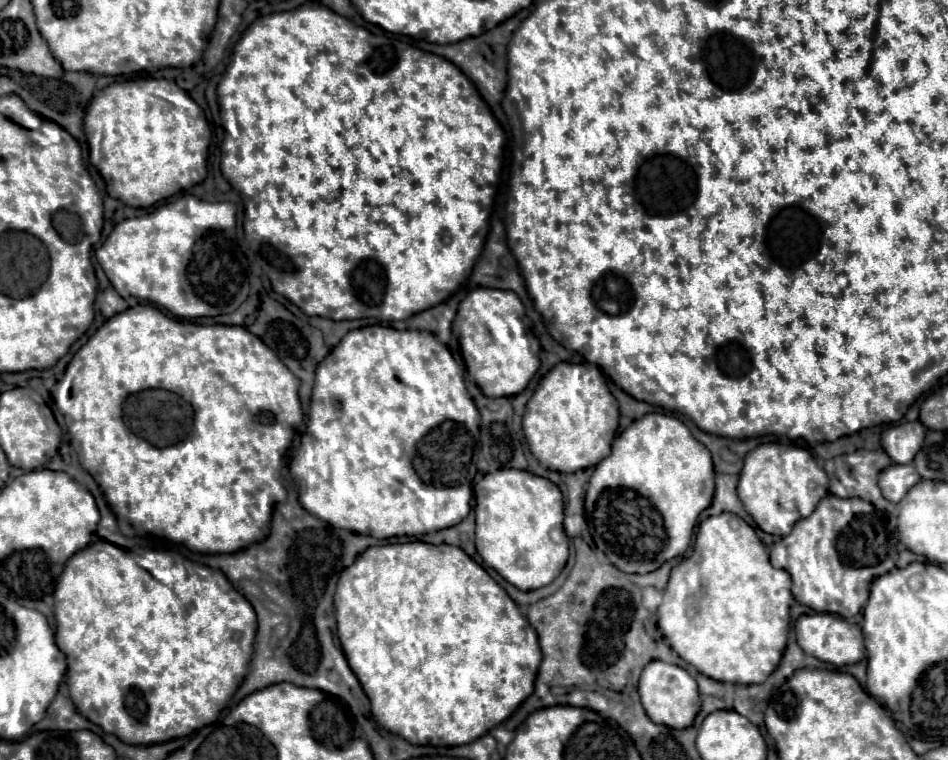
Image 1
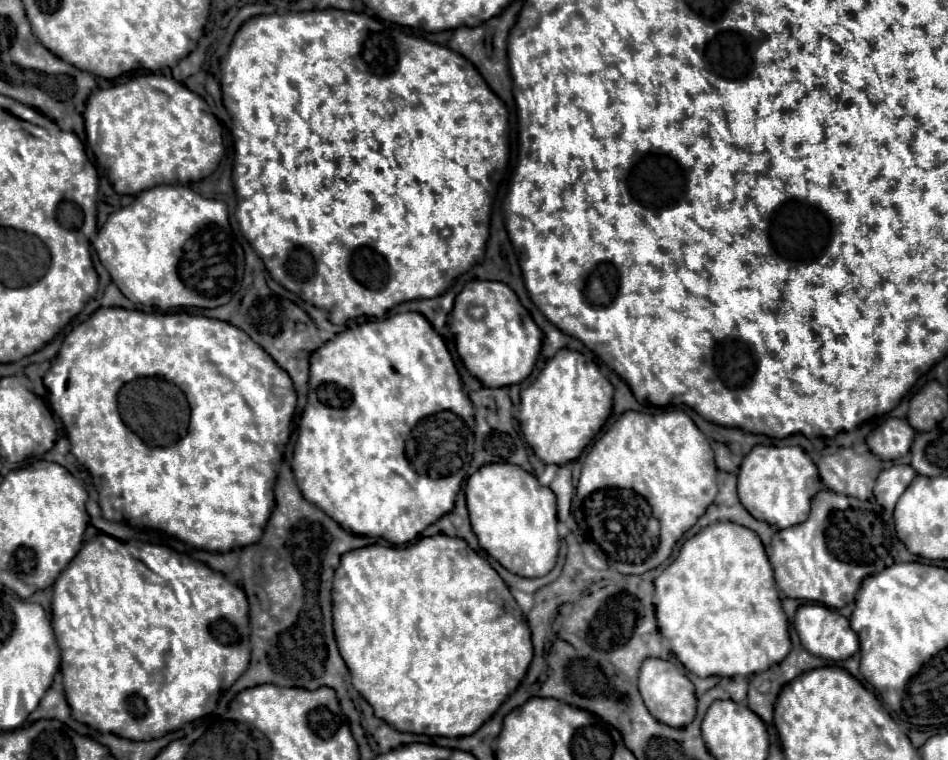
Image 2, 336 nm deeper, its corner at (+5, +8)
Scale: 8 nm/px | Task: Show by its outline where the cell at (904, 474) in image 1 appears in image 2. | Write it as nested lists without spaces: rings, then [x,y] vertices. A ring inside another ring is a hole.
[[[893,465],[883,469],[875,481],[875,499],[883,507],[893,507],[917,473],[911,465]]]

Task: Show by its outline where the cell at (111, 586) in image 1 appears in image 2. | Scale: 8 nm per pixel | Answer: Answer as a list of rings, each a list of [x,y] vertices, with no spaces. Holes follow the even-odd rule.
[[[101,533],[101,545],[97,545],[97,537],[85,543],[83,549],[77,553],[77,557],[57,577],[52,593],[51,624],[59,649],[61,649],[61,669],[63,669],[61,673],[63,673],[67,703],[73,711],[73,719],[101,733],[113,733],[131,741],[151,741],[151,739],[163,737],[165,733],[177,730],[195,719],[212,713],[223,692],[228,690],[249,667],[249,603],[247,603],[245,591],[237,587],[235,583],[231,583],[223,573],[211,571],[208,565],[187,554],[179,553],[171,547],[155,545],[155,543],[141,543],[141,541],[117,541]]]

